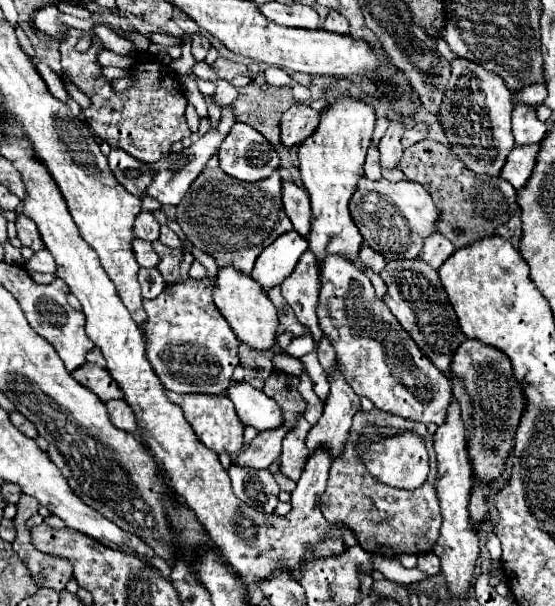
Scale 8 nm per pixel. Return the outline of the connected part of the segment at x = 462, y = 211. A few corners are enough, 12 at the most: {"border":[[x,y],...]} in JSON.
{"border":[[443,143],[403,151],[437,231],[465,247],[515,209],[509,181],[469,171]]}

